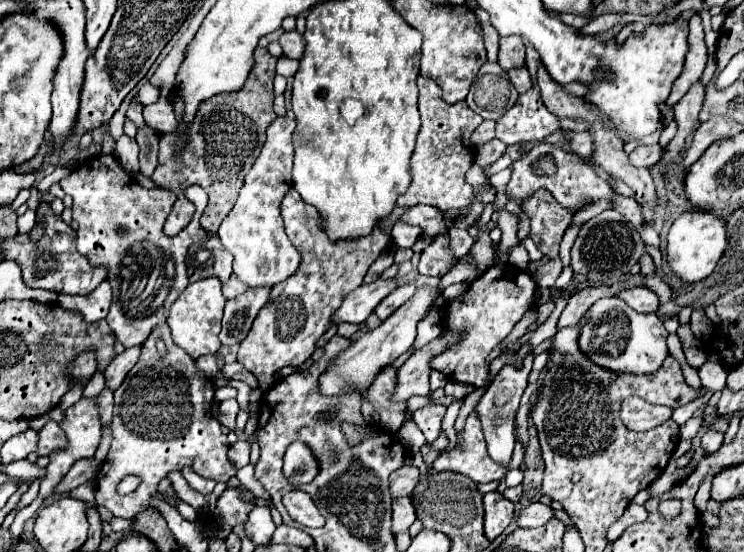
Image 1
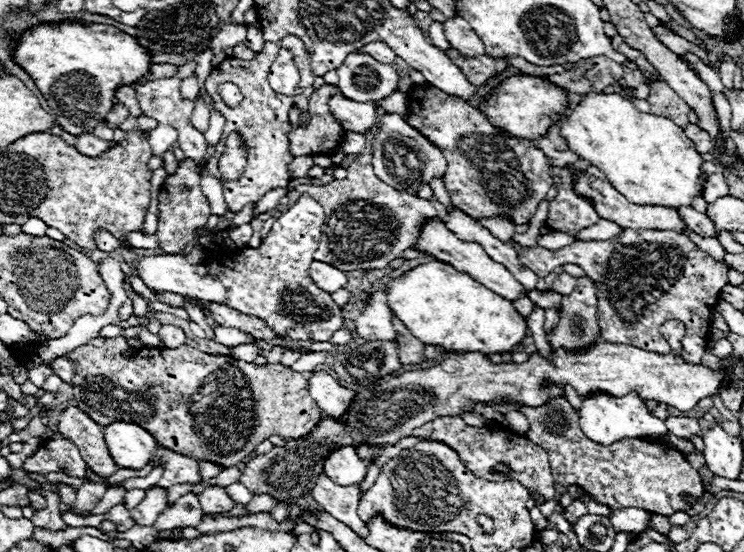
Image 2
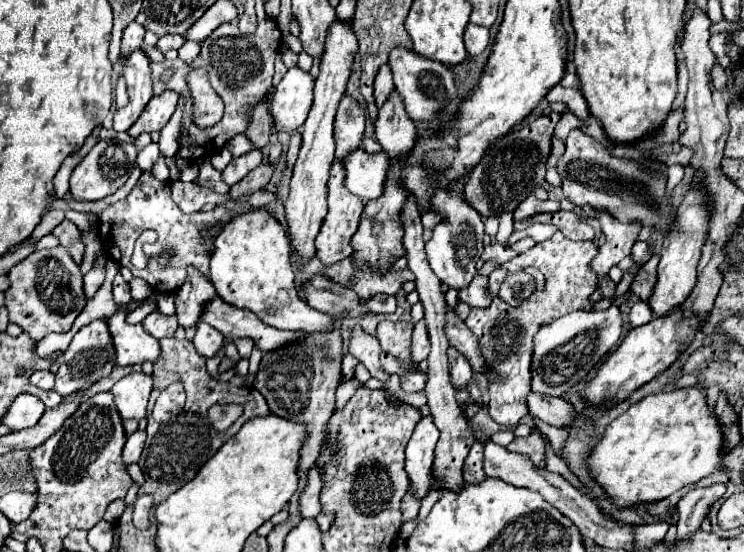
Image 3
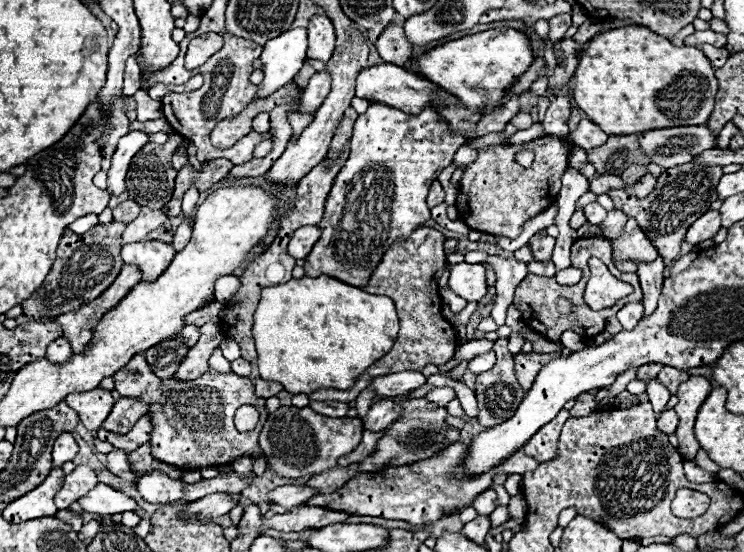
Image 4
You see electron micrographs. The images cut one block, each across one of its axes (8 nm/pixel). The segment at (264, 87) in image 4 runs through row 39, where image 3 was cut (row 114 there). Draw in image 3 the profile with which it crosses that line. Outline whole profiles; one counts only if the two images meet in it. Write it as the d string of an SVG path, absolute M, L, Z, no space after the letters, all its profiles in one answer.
M300 66L288 68L280 84L276 86L276 94L272 96L272 118L276 130L296 130L304 124L308 110L312 106L312 90L314 78L310 72L302 70Z

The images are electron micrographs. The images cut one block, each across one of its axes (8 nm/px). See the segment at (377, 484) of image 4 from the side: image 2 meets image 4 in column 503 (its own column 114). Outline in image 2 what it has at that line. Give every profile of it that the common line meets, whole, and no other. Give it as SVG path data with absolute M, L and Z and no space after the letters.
M70 406L62 412L58 432L66 434L66 438L70 438L80 448L84 462L100 478L108 478L118 470L118 464L112 460L104 442L102 426L88 418L80 408Z

